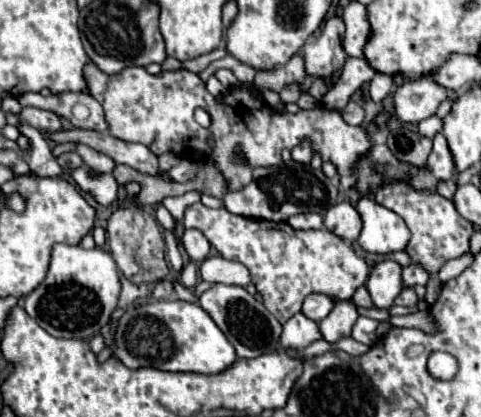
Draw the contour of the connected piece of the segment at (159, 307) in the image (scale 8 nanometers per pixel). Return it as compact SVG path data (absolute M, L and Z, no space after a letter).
M152 301L128 309L116 329L114 357L126 367L156 367L162 371L192 371L192 373L222 373L236 361L232 343L222 335L210 315L196 303L186 301Z

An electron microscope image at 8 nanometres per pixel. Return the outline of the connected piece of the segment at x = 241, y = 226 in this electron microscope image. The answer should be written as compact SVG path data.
M202 203L186 207L184 227L202 231L222 257L244 263L250 269L252 283L264 297L266 309L280 323L286 323L300 311L306 295L324 293L344 301L368 279L366 261L360 259L344 239L338 239L328 229L296 231L288 223L246 219L226 209L210 209Z

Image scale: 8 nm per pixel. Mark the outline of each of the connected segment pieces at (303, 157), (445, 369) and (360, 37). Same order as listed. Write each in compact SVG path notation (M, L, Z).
M304 139L302 143L298 143L292 149L292 159L298 161L298 163L310 163L310 159L312 159L312 143L308 139Z
M432 351L428 357L428 373L434 379L452 379L458 371L458 361L444 351Z
M350 1L344 7L342 19L346 23L346 33L342 39L346 55L362 57L362 47L366 45L366 35L370 35L370 23L366 23L366 7L362 7L362 3Z

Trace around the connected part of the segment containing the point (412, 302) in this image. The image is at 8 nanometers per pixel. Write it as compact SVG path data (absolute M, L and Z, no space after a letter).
M404 287L404 289L400 291L400 295L396 297L396 305L402 305L402 307L416 307L416 305L418 305L418 297L416 297L414 289Z

